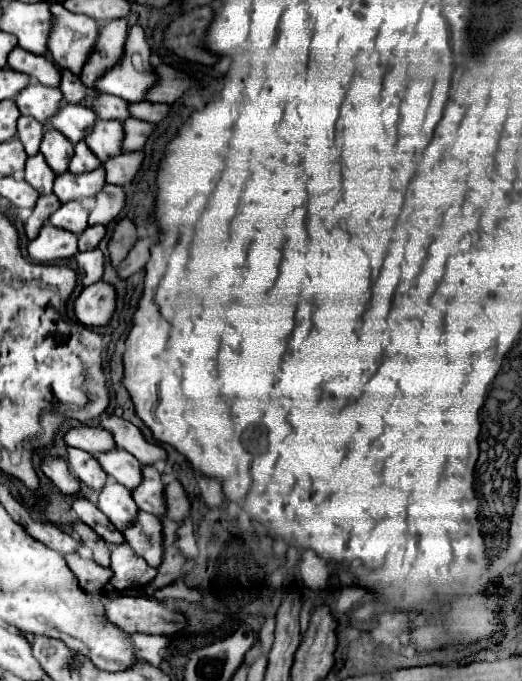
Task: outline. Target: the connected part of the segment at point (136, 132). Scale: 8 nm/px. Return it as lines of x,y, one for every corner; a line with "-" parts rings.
127,118
123,122
125,126
125,140
123,140
123,150
141,150
147,142
147,138
153,134
155,126
137,118

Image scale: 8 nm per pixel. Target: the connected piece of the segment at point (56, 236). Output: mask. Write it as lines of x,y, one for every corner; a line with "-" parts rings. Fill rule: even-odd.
45,224
39,236
29,244
29,256
35,262
53,262
77,254
77,234

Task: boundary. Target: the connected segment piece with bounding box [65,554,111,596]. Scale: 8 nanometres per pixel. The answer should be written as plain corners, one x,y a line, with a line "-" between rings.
67,554
65,560
67,560
67,566
71,568
71,572
77,576
77,580
79,580
83,590
99,594
99,596
107,596
109,594
105,590
105,584
111,578
111,570
109,568
101,568
97,562
85,560
79,554

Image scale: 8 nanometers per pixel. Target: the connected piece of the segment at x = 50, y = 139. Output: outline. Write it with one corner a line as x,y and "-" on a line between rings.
49,128
45,132
43,142
41,142
41,154
45,156
45,160
53,168
53,172
57,172
57,174
67,172
67,164
71,160
73,150
75,150
75,146
61,132
55,132
55,128

